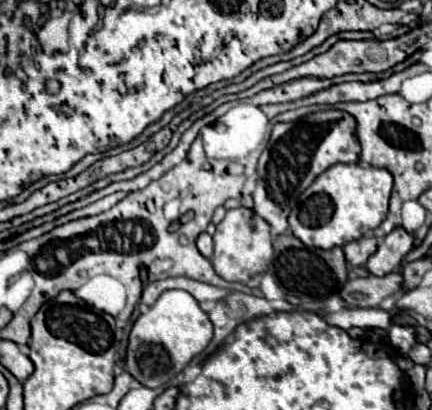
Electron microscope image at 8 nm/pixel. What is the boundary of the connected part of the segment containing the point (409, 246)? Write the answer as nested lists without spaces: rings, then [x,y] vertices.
[[[395,228],[387,234],[381,242],[377,252],[367,260],[367,270],[375,276],[385,276],[401,266],[401,260],[413,250],[413,234],[405,232],[403,228]]]

